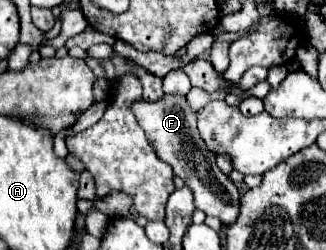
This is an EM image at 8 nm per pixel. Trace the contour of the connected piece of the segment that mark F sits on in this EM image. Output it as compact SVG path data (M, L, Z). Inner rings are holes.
M162 96L156 102L138 100L132 108L138 124L146 132L154 152L160 160L168 162L176 176L184 180L184 184L194 192L196 208L208 216L216 216L222 224L230 224L238 218L240 210L240 194L232 180L222 174L216 166L216 156L206 148L202 142L198 128L196 128L196 112L188 106L184 96Z

